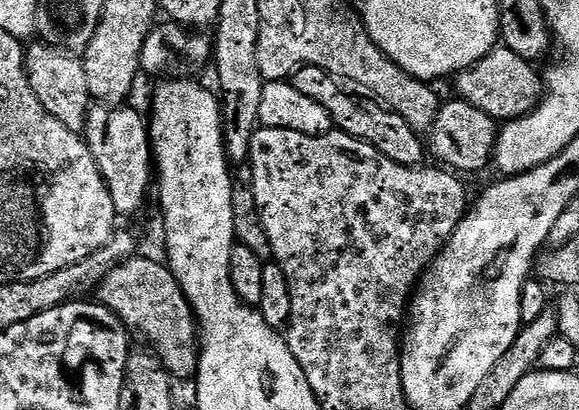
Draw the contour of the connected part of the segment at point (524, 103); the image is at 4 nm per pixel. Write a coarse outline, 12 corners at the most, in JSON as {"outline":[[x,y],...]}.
{"outline":[[497,45],[455,94],[497,121],[540,106],[541,72]]}

